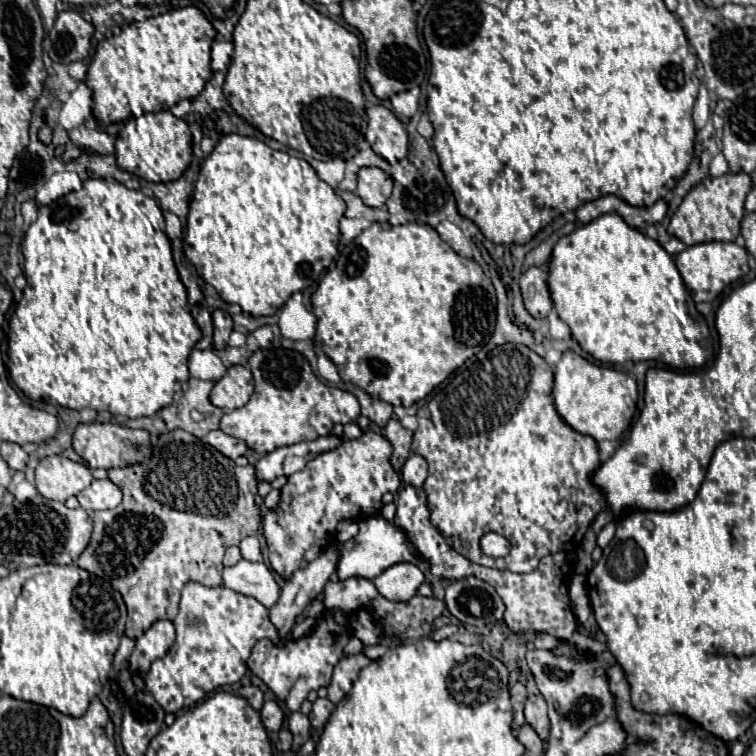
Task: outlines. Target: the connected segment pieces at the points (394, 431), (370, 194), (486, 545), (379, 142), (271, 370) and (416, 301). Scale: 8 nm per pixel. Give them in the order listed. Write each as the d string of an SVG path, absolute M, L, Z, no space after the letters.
M392 419L386 427L384 427L384 437L392 443L392 457L390 457L390 463L396 471L402 469L408 453L410 453L410 441L412 441L412 431L404 429L400 425L400 421Z
M364 167L358 173L356 193L368 207L382 207L392 195L392 187L394 187L392 177L378 167Z
M486 533L480 539L480 549L484 555L490 555L496 559L496 557L506 557L510 553L510 543L498 533Z
M382 105L368 107L366 115L368 136L374 137L374 141L370 143L372 149L392 165L402 161L408 155L408 133L404 131L396 115Z
M260 349L256 353L252 353L250 357L250 371L254 375L254 395L250 397L250 401L234 411L228 411L222 421L220 421L220 429L236 439L246 441L246 445L258 453L270 453L278 447L284 445L294 445L300 441L312 441L318 439L322 435L332 433L332 427L336 423L354 423L360 417L360 403L358 399L348 393L342 391L338 387L328 387L324 385L312 371L310 363L306 361L306 357L298 351L292 349Z
M372 223L368 229L362 231L360 237L356 237L354 241L350 241L348 245L342 247L334 267L324 275L324 279L320 281L318 289L312 295L312 313L317 318L314 343L322 344L324 351L332 343L332 347L342 347L342 351L346 353L346 357L338 365L340 377L344 381L352 381L354 385L362 387L366 393L378 395L382 401L386 401L390 405L410 407L412 403L416 403L416 401L424 399L428 393L432 393L454 369L462 367L462 363L466 363L466 359L470 359L470 355L476 355L488 343L488 339L492 337L494 327L496 327L496 291L494 291L492 281L484 275L482 267L474 259L460 257L446 241L440 239L436 229L432 229L430 225L406 223L406 225L394 227L390 223Z

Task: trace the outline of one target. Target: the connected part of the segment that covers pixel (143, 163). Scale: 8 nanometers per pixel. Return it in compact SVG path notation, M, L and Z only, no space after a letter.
M170 111L146 113L140 119L130 119L116 139L118 167L146 181L170 183L182 177L192 159L192 135L188 125Z

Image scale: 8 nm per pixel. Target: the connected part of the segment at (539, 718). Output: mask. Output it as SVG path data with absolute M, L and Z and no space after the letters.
M530 695L526 701L526 721L534 727L540 739L548 739L550 735L550 719L548 719L548 707L542 695Z

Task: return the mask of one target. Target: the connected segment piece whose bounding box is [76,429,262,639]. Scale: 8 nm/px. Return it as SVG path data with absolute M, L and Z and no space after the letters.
M182 429L160 435L154 445L158 451L164 451L156 455L156 459L162 459L156 467L130 465L108 471L108 479L122 489L124 499L116 509L92 513L92 541L76 561L78 567L90 571L92 575L108 575L112 585L122 593L128 607L126 635L132 639L140 637L158 619L176 619L180 593L186 583L202 583L206 587L222 585L222 559L226 549L240 545L244 537L254 535L262 523L260 507L254 501L254 465L238 467L232 459L192 435L186 435Z

